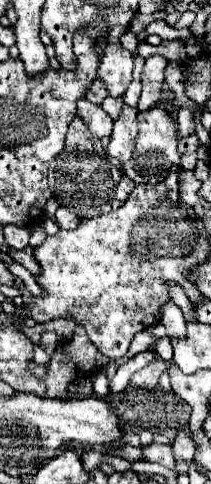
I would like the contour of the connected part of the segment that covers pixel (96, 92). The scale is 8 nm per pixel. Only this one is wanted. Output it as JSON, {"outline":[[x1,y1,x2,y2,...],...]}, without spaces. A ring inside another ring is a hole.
{"outline":[[96,80,92,86,90,86,90,90,84,94,84,98,88,98,90,102,94,102,94,104,102,104,102,100,108,96,108,92,106,92,106,86,104,86,104,82,102,80]]}

